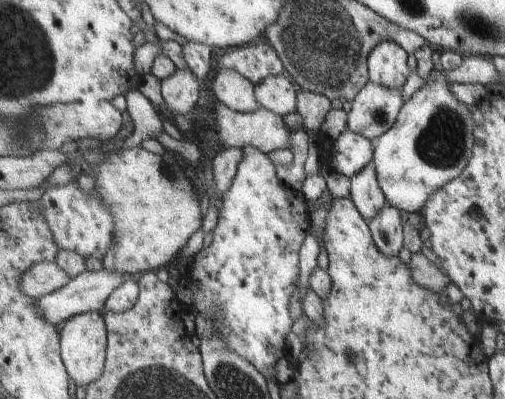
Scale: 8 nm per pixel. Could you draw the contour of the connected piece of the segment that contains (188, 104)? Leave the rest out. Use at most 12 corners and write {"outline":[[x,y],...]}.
{"outline":[[178,68],[162,81],[173,114],[191,113],[203,81],[191,68]]}

